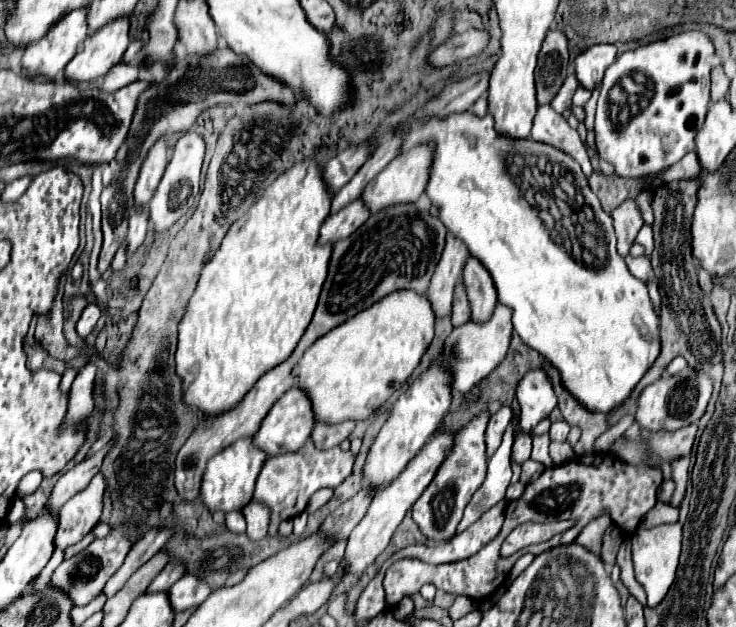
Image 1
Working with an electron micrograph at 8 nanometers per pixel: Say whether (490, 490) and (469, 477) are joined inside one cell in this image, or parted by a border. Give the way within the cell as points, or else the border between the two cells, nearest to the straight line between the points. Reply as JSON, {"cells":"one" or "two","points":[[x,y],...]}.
{"cells":"two","points":[[457,533],[466,506],[485,482],[489,459]]}

